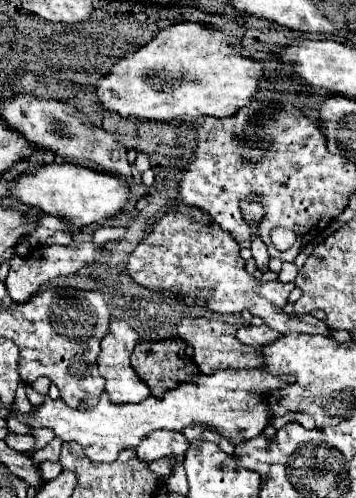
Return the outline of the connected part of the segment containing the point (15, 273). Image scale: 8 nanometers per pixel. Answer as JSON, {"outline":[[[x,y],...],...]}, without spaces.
{"outline":[[[72,242],[68,246],[36,246],[24,258],[18,258],[18,256],[10,258],[10,270],[8,270],[8,276],[4,280],[4,286],[6,286],[8,296],[12,298],[12,302],[24,304],[34,294],[38,294],[42,290],[42,286],[48,284],[52,278],[70,276],[70,274],[78,272],[82,266],[92,264],[100,254],[102,254],[102,248],[94,246],[92,242],[82,242],[82,244]]]}

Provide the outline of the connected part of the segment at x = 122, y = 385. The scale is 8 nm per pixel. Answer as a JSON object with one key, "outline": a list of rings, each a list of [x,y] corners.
{"outline":[[[112,318],[110,326],[108,326],[108,334],[102,338],[102,350],[98,354],[98,370],[102,374],[102,378],[106,380],[106,394],[110,396],[110,402],[114,404],[126,404],[126,402],[142,402],[142,398],[150,396],[148,386],[134,374],[132,366],[130,366],[130,354],[134,350],[134,346],[138,344],[140,336],[136,334],[136,330],[130,328],[130,324],[126,324],[120,318]]]}

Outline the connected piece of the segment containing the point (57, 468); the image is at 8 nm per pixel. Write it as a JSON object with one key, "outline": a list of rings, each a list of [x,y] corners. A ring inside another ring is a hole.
{"outline":[[[46,460],[40,464],[40,470],[42,470],[42,476],[44,476],[44,482],[56,478],[60,472],[62,472],[62,466],[60,462],[52,462],[52,460]]]}

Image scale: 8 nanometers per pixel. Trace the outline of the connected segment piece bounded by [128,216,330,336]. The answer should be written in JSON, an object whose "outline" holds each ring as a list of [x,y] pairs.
{"outline":[[[168,216],[162,220],[162,230],[152,228],[150,234],[134,248],[128,260],[128,272],[140,286],[158,292],[160,296],[178,294],[186,304],[206,306],[214,312],[230,312],[240,314],[242,310],[250,310],[254,316],[260,316],[270,328],[280,330],[282,334],[324,334],[330,336],[330,330],[322,320],[312,316],[294,316],[282,310],[282,303],[288,299],[296,286],[294,282],[258,282],[244,268],[244,260],[240,256],[240,246],[222,230],[214,220],[212,222],[196,222],[180,224],[176,216]]]}

